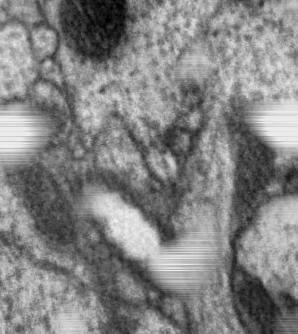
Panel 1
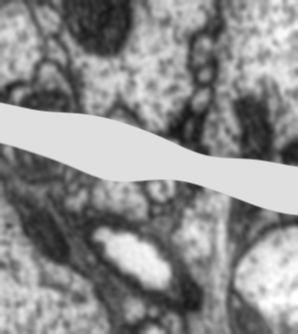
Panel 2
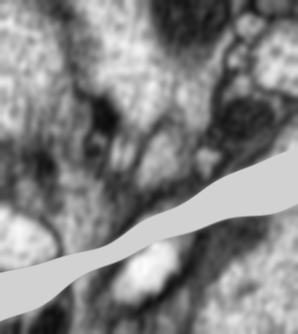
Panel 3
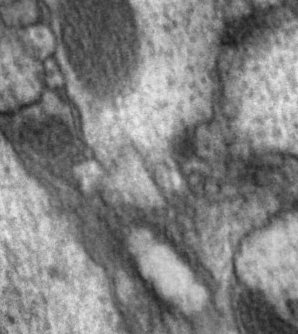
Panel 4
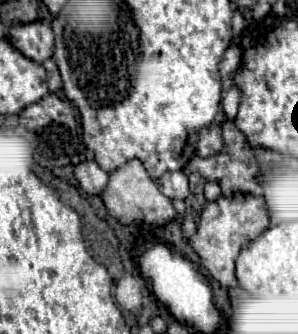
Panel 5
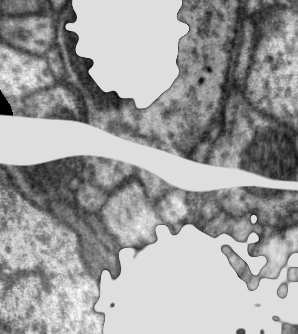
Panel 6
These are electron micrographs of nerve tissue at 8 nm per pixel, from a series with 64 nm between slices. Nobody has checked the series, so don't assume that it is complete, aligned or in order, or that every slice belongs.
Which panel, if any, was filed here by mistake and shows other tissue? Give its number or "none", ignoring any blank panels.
none

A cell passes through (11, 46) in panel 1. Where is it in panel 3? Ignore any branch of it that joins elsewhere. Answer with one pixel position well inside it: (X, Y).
(286, 62)

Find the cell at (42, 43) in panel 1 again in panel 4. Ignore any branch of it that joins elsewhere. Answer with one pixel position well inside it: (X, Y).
(41, 42)

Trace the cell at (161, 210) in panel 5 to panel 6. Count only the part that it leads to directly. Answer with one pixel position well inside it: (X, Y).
(129, 217)

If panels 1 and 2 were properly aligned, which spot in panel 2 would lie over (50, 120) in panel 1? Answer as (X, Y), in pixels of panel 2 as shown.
(53, 102)

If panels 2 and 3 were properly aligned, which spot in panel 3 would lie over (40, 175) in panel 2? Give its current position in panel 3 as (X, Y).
(246, 131)

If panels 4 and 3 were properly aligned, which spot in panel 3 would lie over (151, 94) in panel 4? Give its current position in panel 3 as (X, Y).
(136, 68)

